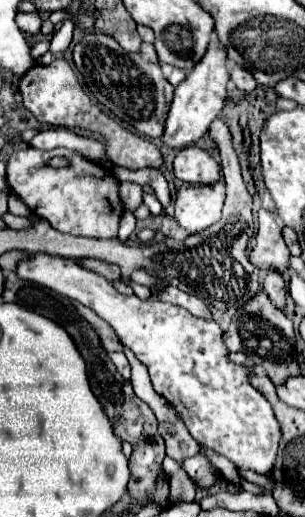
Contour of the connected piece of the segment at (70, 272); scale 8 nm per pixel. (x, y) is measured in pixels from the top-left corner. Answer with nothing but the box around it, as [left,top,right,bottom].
[17,254,279,474]

